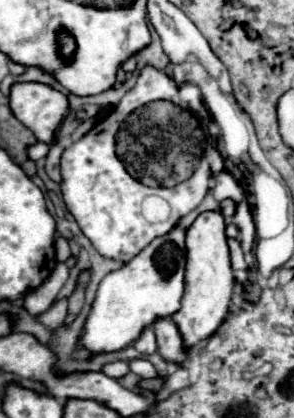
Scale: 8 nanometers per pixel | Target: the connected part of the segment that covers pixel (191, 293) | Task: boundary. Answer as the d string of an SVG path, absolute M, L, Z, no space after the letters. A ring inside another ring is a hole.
M203 211L186 230L185 289L181 299L181 309L173 315L173 321L187 341L187 349L195 347L199 341L209 339L225 321L233 293L233 269L229 261L229 245L225 237L225 221L219 211Z

